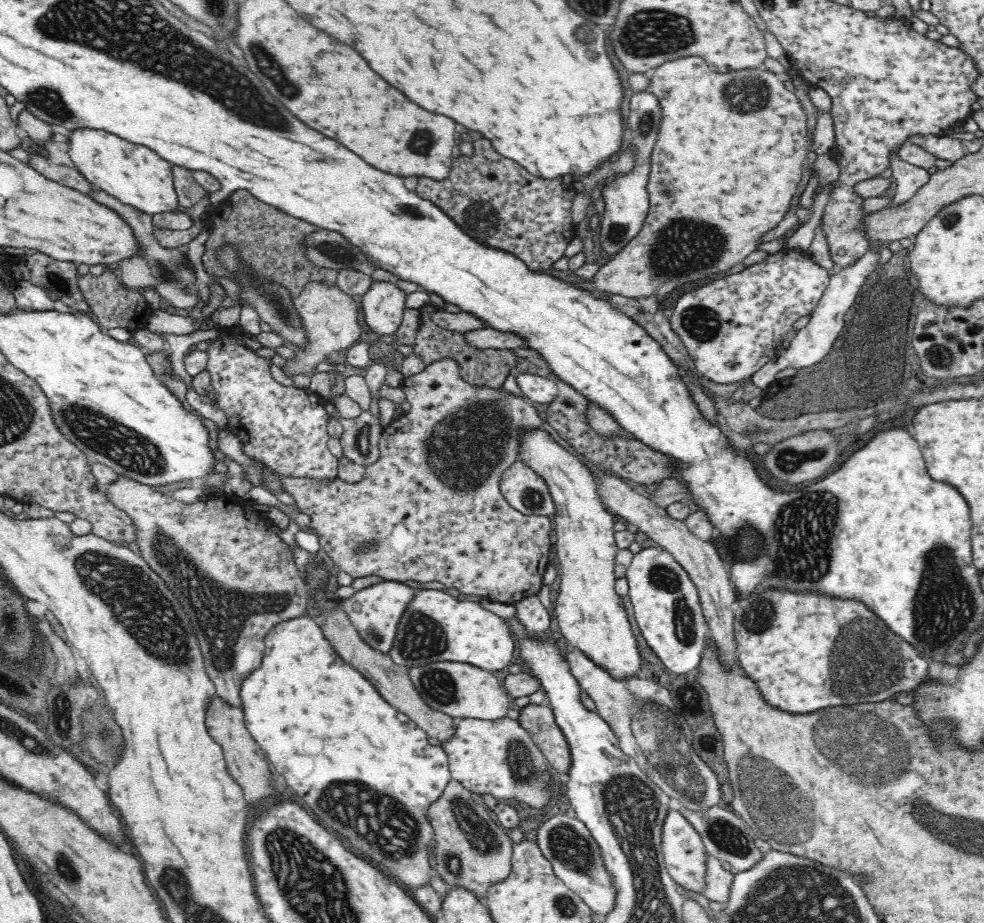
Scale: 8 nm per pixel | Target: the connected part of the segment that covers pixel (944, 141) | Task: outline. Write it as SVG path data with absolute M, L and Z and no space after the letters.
M947 134L912 136L910 143L920 146L936 159L948 160L948 162L956 162L967 156L964 139L950 138Z

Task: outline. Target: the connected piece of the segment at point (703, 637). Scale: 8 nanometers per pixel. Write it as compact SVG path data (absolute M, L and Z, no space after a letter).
M658 546L633 556L625 574L637 624L651 650L676 674L696 672L708 646L709 631L703 617L699 592L689 574Z

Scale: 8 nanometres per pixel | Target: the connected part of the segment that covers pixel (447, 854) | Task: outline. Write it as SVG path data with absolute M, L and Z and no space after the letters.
M451 779L438 802L428 810L428 819L436 833L434 870L451 888L471 892L484 902L490 886L496 886L512 874L512 854L515 842L506 835L504 827L496 824L483 806L474 802L472 793L457 780Z

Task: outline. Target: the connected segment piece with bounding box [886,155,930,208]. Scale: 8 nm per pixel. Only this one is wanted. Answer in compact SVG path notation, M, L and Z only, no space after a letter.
M898 156L890 158L890 169L892 178L896 182L896 188L894 188L896 192L887 202L887 208L896 208L896 206L906 204L918 192L918 189L928 182L930 176L928 170L904 162Z

